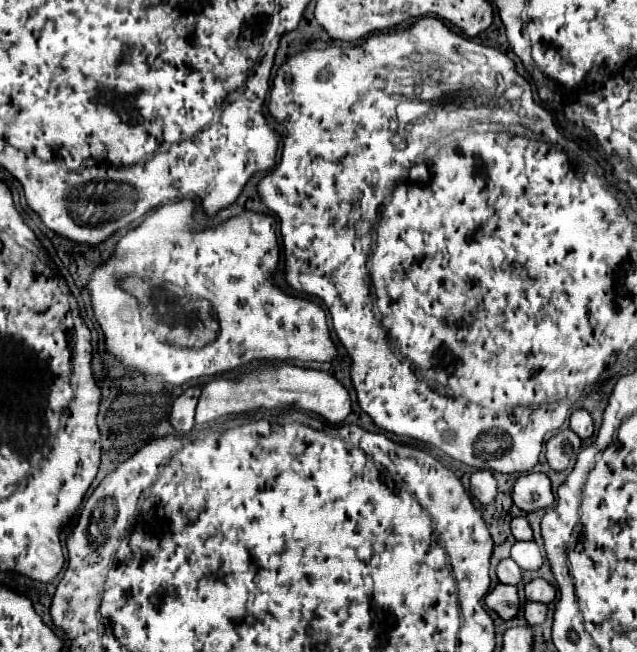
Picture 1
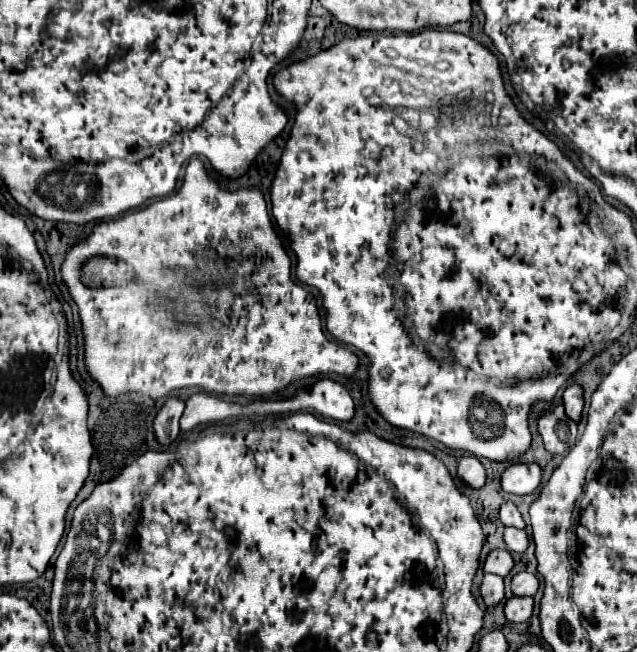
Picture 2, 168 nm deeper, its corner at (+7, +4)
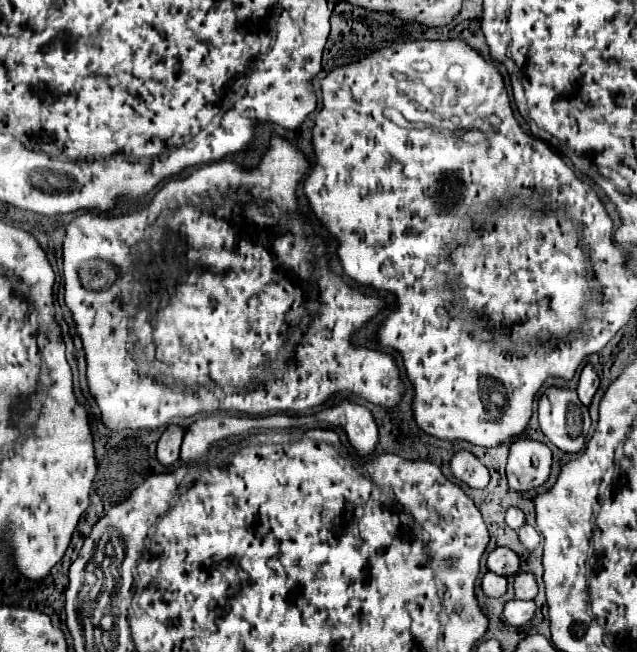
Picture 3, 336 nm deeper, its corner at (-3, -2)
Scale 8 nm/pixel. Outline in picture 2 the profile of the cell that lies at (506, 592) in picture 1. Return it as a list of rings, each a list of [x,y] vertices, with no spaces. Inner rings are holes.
[[[484,574],[480,582],[480,596],[484,598],[486,606],[494,606],[504,598],[504,582],[496,574]]]

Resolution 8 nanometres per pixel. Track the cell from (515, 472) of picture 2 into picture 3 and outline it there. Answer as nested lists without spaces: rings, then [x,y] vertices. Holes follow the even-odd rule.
[[[516,440],[510,446],[506,476],[508,486],[516,492],[530,492],[542,486],[550,476],[552,452],[534,440]]]

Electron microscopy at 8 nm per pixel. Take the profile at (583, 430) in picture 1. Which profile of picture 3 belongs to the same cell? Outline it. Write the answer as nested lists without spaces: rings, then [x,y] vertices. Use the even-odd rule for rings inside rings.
[[[588,364],[588,366],[582,370],[580,382],[578,382],[578,388],[576,388],[580,402],[582,402],[584,406],[588,406],[596,390],[598,390],[598,374],[596,374],[594,368]]]

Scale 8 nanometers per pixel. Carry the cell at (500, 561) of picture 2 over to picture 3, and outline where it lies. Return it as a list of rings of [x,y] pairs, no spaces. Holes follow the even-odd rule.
[[[496,548],[488,554],[486,566],[490,572],[500,576],[516,576],[520,572],[520,558],[510,548]]]

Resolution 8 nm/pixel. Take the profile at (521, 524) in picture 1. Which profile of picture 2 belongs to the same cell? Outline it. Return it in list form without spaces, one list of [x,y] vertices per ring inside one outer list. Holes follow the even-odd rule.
[[[504,502],[500,506],[500,522],[504,526],[514,526],[514,528],[524,528],[524,520],[518,512],[518,508],[512,502]]]

